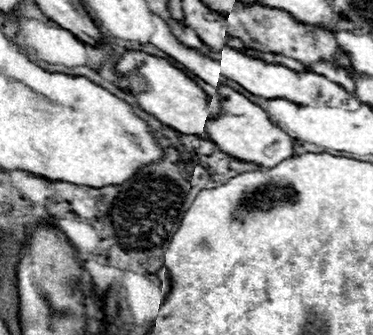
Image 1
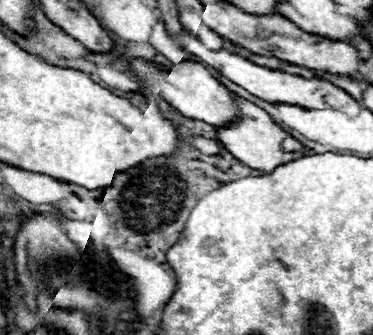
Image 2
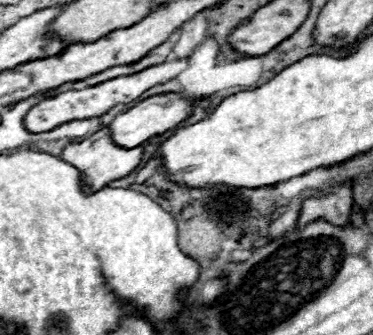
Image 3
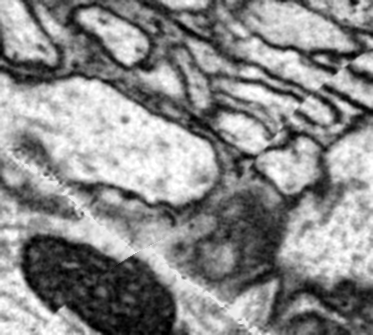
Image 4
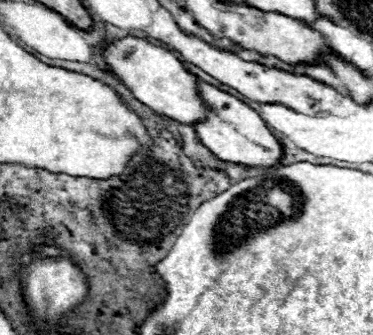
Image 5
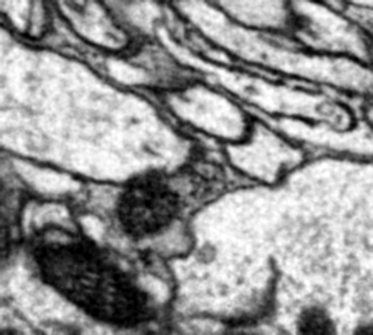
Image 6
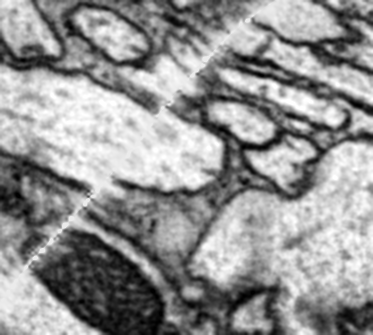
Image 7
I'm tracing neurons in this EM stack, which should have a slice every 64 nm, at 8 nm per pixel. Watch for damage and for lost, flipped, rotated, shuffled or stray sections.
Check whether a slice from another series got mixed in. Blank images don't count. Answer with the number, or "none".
none

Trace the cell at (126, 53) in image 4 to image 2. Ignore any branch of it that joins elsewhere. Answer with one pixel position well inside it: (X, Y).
(65, 9)

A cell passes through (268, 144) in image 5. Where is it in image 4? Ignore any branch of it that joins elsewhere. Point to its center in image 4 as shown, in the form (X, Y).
(292, 169)

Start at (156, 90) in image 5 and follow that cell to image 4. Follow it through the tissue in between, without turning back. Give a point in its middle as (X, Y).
(251, 138)

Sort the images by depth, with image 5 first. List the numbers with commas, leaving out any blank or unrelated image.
5, 1, 2, 6, 3, 7, 4

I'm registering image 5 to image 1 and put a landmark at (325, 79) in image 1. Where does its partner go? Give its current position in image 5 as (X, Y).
(324, 88)

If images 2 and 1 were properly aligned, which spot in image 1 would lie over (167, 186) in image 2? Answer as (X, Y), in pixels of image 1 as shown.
(162, 203)

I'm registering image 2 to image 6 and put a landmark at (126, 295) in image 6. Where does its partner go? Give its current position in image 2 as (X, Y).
(130, 287)

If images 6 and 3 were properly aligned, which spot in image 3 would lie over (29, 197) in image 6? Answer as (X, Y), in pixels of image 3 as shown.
(343, 197)

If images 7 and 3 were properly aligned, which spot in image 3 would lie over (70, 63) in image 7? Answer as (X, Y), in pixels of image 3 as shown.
(298, 59)

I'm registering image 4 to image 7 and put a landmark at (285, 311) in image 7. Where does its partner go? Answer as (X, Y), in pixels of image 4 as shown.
(281, 307)

